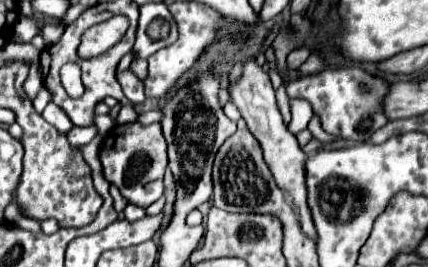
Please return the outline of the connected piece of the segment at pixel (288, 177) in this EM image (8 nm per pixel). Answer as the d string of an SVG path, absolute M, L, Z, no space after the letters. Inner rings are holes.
M242 58L242 74L238 78L236 84L228 86L230 92L230 102L240 110L242 118L246 120L250 132L254 134L254 138L260 142L262 150L264 150L264 158L266 164L270 166L274 180L278 182L278 186L282 190L288 192L298 216L300 216L300 226L302 232L310 238L314 238L314 222L310 218L310 210L306 206L306 176L302 172L302 162L306 162L306 154L302 152L302 148L296 142L296 136L292 132L288 132L286 124L282 122L282 116L278 112L276 106L276 98L274 98L274 88L270 82L270 76L256 64L254 58Z

